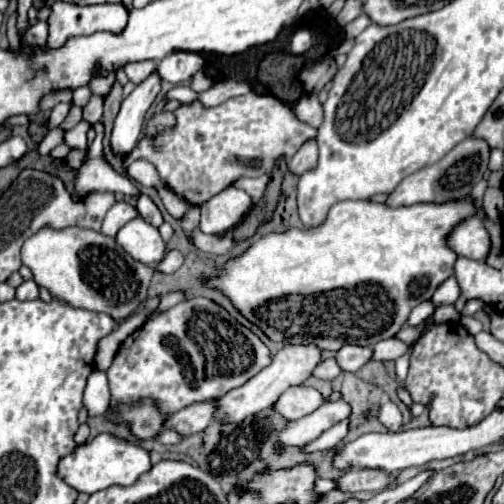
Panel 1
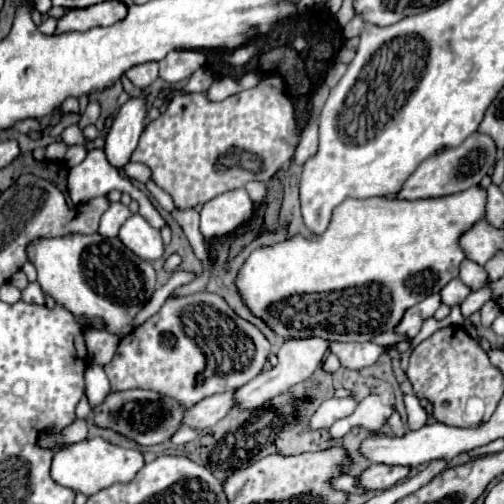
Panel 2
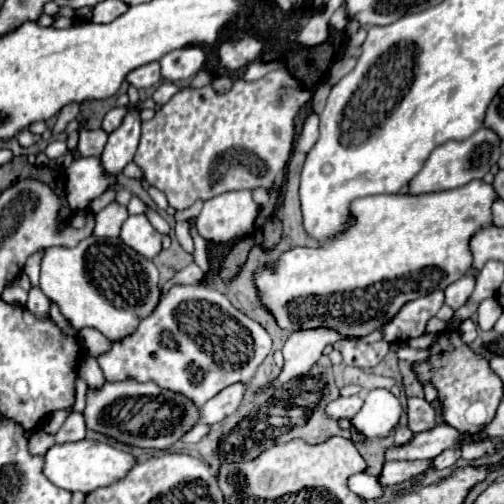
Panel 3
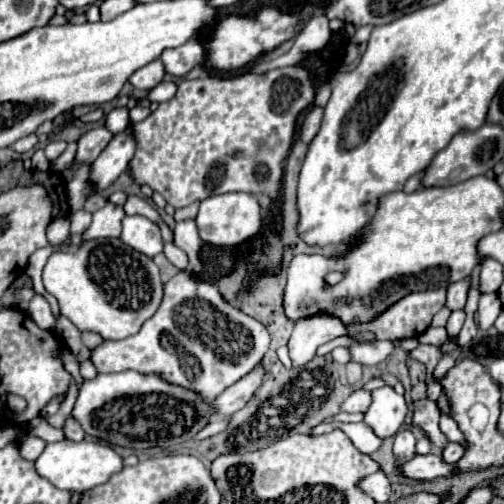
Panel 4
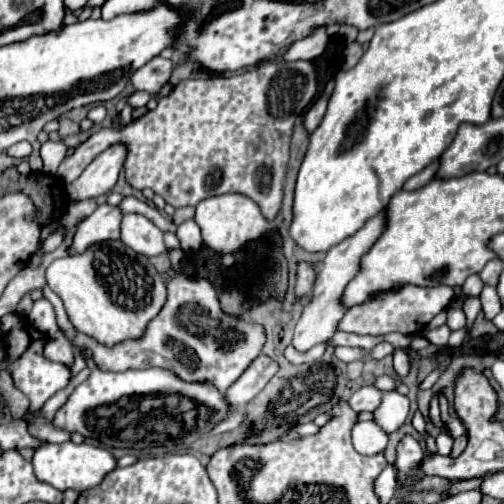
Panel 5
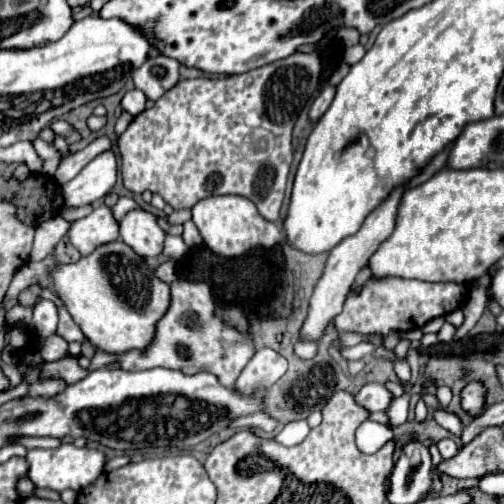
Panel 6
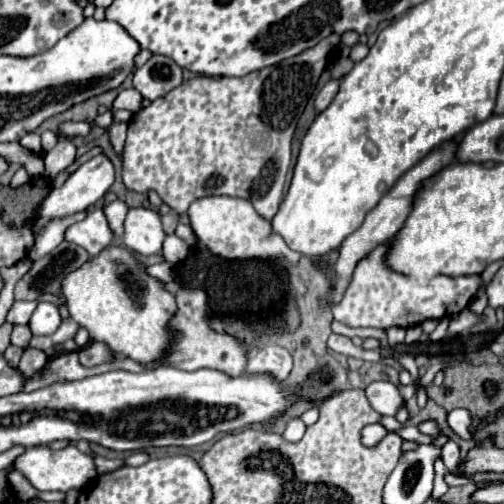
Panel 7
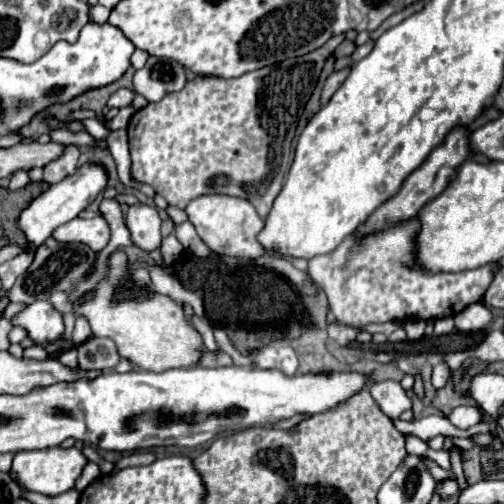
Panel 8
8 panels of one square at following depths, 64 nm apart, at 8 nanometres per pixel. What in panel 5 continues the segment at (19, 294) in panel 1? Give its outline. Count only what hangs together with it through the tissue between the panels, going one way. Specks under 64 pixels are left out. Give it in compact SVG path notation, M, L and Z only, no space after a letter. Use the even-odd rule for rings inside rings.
M46 298L34 302L32 312L28 314L28 322L30 322L38 332L42 332L44 336L52 336L54 332L58 332L54 308L52 308L52 304L50 304Z

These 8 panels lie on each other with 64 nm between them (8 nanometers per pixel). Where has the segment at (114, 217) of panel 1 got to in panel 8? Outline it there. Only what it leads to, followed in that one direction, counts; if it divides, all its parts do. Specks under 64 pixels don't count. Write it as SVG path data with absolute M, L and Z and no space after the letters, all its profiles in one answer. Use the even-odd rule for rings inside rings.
M98 214L94 218L72 218L52 232L56 242L80 242L90 246L94 252L100 252L110 240L110 228L106 220Z

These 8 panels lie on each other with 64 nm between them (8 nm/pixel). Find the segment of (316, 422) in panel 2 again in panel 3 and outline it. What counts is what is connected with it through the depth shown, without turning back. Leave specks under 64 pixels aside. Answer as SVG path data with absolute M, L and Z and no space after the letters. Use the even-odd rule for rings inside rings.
M354 394L354 396L348 396L348 398L338 398L334 400L332 404L326 406L326 412L332 416L332 418L348 418L348 416L354 416L360 412L364 404L364 398L360 394Z

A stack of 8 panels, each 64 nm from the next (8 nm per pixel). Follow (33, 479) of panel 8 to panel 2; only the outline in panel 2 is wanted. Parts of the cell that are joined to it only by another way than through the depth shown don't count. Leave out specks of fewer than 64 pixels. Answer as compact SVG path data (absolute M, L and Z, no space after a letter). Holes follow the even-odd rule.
M90 438L90 440L68 444L66 448L56 450L56 454L52 456L50 476L60 486L66 486L74 492L82 492L86 496L92 496L98 490L108 488L116 482L130 482L142 466L144 466L144 458L138 450L120 448L102 438Z

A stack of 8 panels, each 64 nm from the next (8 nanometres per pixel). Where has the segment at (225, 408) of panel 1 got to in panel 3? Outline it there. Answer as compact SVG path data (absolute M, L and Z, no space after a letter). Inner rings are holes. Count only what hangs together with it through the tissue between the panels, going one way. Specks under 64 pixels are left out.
M310 328L292 332L282 348L286 364L282 368L282 374L272 384L280 386L292 378L308 376L312 364L322 356L326 344L334 344L338 340L346 340L346 336L340 336L340 332L332 332L332 328Z

